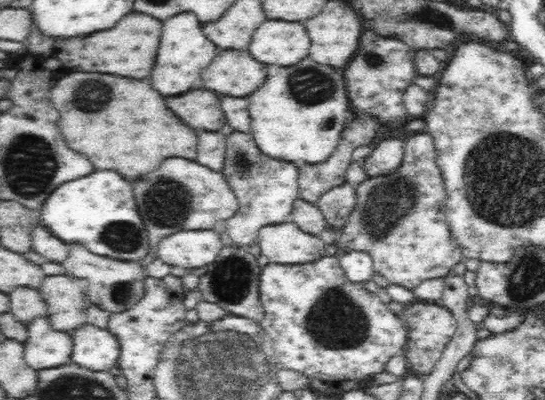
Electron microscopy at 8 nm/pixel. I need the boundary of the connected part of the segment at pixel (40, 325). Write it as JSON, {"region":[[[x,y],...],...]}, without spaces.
{"region":[[[46,317],[33,319],[26,328],[24,360],[32,370],[50,370],[71,363],[72,339],[69,333],[53,330]]]}

